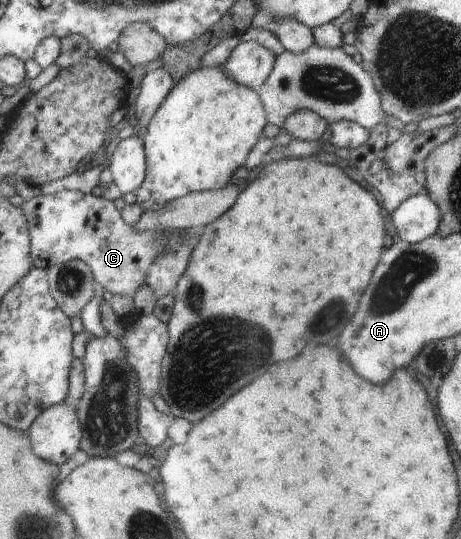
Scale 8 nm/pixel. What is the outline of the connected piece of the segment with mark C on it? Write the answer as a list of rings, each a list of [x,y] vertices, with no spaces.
[[[64,190],[54,195],[39,195],[29,201],[23,201],[20,206],[27,217],[30,229],[30,252],[33,255],[34,265],[45,269],[51,263],[66,263],[73,259],[83,261],[94,276],[97,287],[104,288],[107,295],[131,295],[146,282],[150,264],[158,258],[169,239],[176,239],[177,230],[155,227],[149,231],[139,232],[131,228],[127,220],[121,218],[119,210],[113,202],[101,196],[97,191],[87,193],[81,191]]]

